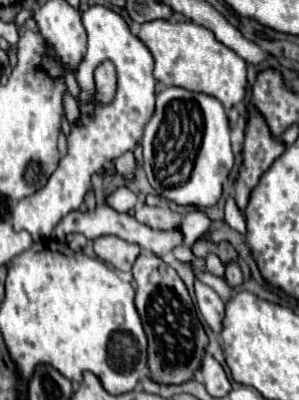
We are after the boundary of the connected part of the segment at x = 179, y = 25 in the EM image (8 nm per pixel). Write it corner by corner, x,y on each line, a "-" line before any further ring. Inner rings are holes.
153,20
141,24
137,38
149,48
155,58
155,78
165,86
179,86
191,92
203,92
217,98
225,110
245,98
247,64
231,48
217,42
213,32
195,22

